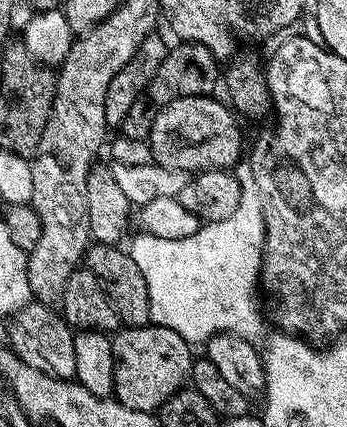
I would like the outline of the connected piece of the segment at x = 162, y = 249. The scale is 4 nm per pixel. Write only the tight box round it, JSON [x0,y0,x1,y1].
[127,163,265,346]

